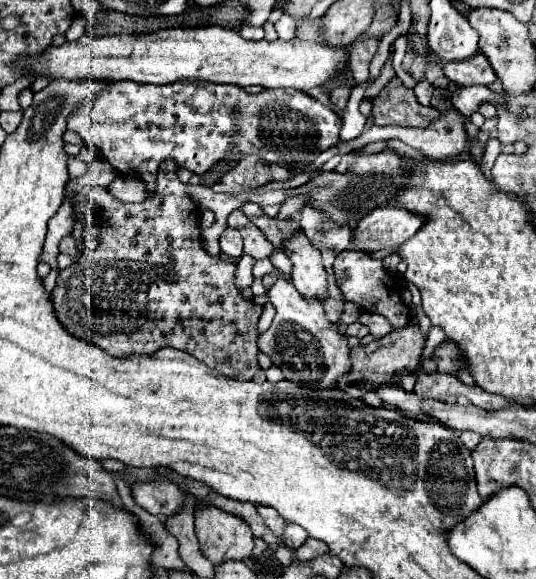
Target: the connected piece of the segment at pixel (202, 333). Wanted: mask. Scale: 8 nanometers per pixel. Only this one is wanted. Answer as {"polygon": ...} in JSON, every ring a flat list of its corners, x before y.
{"polygon":[[172,159,160,165,158,193,147,197,143,203,111,203,111,233,105,227,93,259,81,259,75,265,59,271,53,291,57,319,63,323,69,335,95,343,113,357,143,355,155,353,163,347,173,347,187,351,201,363,209,365,211,369,219,369,231,379,249,381,259,371,257,323,263,307,243,299,235,285,235,261,205,253,197,223,197,205,191,201,186,184,172,174,179,168,176,165]]}

